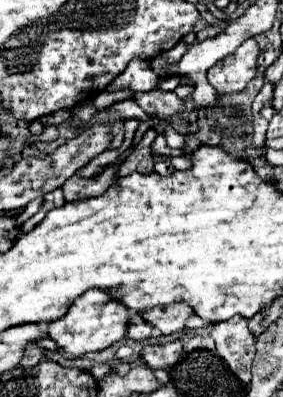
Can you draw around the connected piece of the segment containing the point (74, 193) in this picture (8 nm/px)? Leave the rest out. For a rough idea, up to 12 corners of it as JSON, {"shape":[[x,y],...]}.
{"shape":[[120,164],[106,167],[92,179],[70,177],[64,199],[88,199],[102,195],[116,183]]}

